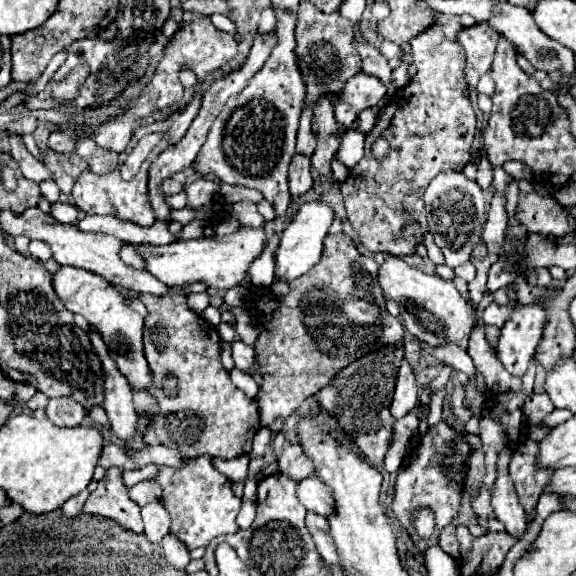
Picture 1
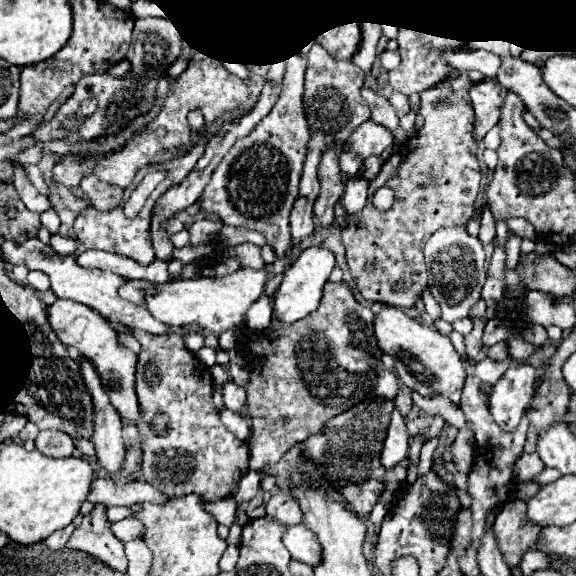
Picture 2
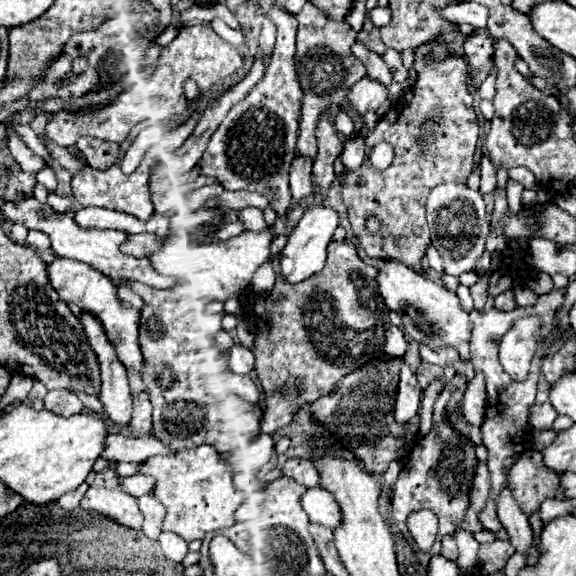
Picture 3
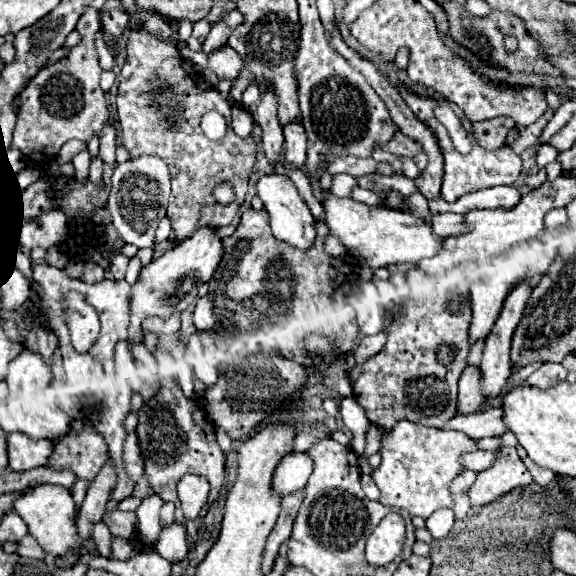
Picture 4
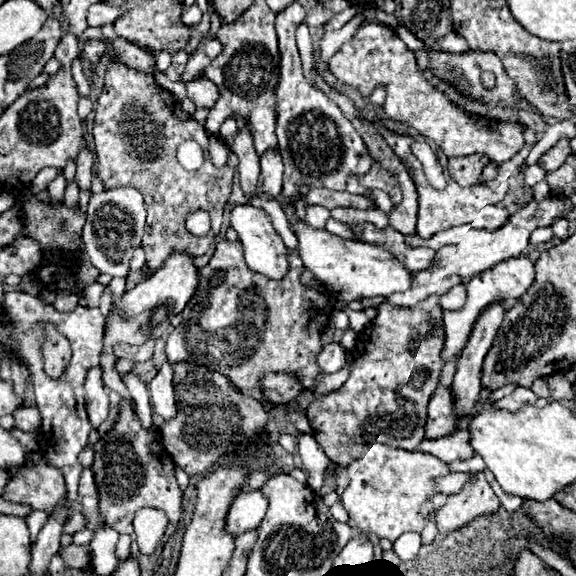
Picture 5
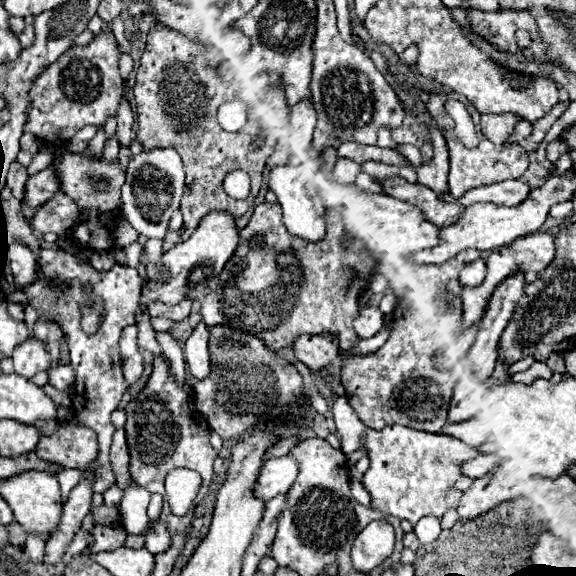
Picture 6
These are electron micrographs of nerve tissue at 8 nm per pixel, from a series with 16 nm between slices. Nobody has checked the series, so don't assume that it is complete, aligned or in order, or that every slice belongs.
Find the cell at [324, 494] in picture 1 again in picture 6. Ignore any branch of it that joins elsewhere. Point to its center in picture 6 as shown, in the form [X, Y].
[279, 475]

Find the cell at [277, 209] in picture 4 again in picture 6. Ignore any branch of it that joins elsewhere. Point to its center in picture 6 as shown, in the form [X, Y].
[303, 214]

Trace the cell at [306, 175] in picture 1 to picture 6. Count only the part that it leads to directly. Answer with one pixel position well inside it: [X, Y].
[304, 118]

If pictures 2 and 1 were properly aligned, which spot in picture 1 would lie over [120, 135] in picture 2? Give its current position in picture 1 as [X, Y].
[114, 99]

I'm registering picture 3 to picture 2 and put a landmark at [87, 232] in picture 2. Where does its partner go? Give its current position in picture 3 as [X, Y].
[84, 191]

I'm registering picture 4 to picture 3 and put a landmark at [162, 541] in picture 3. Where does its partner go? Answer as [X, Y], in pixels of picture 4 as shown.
[450, 517]

